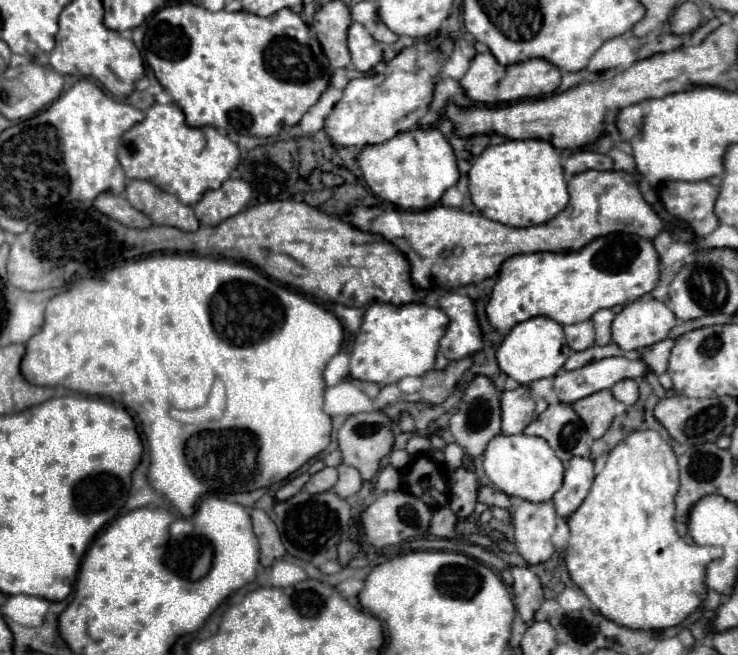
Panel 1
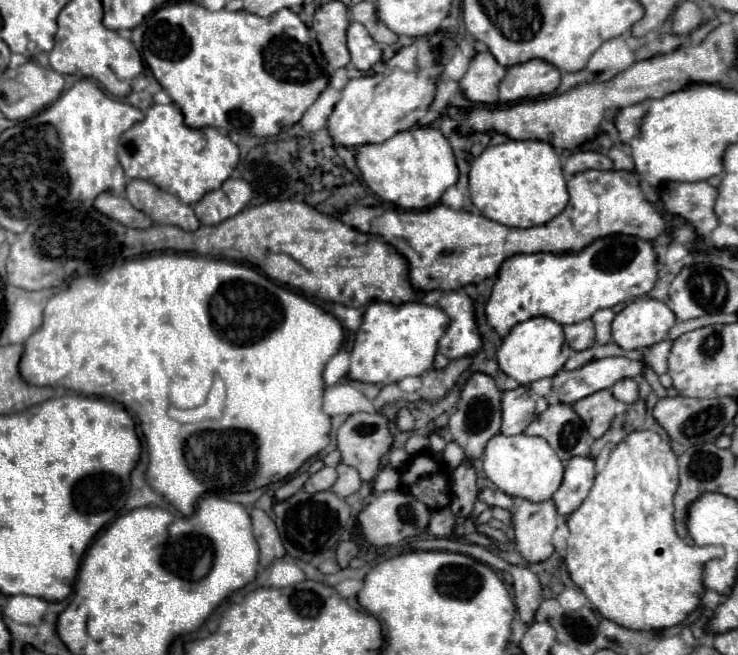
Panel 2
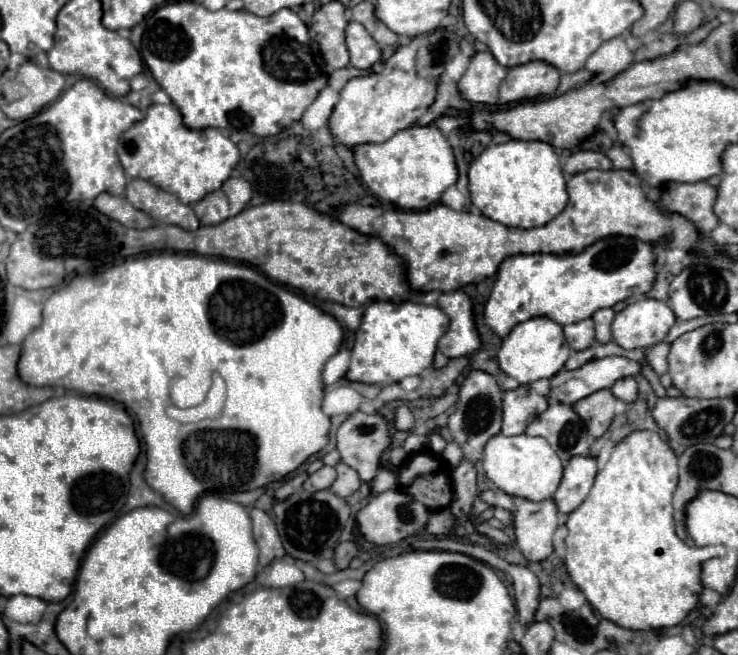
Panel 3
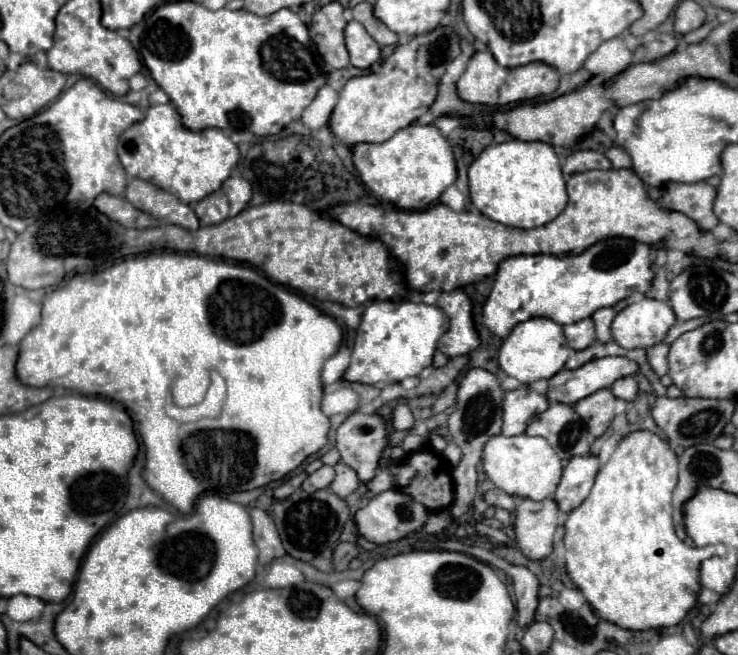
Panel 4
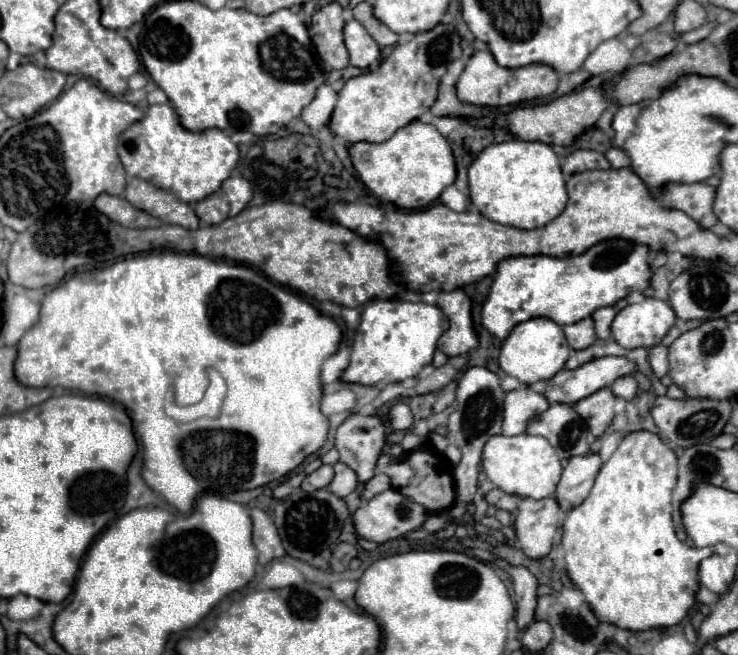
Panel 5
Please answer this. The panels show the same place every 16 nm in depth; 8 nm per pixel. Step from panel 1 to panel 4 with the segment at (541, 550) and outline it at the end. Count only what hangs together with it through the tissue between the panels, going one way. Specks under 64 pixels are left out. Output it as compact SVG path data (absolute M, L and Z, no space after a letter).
M554 498L520 500L516 508L516 540L524 556L542 560L552 552L552 536L560 522L560 508Z

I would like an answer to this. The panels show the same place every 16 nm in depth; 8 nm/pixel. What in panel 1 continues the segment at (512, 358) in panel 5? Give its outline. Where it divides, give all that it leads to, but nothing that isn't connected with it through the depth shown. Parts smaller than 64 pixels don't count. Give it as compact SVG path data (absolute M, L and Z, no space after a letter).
M536 316L526 322L516 324L510 334L504 338L496 358L502 372L514 378L518 384L530 384L540 378L552 378L564 366L570 356L570 348L564 340L562 326L546 316Z

